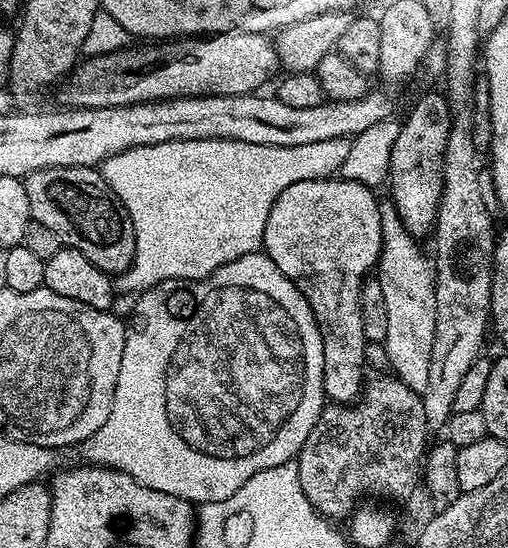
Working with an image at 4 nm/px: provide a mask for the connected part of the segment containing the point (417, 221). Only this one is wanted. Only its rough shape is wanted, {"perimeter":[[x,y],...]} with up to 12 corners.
{"perimeter":[[427,93],[399,126],[389,186],[416,239],[443,195],[451,108]]}

